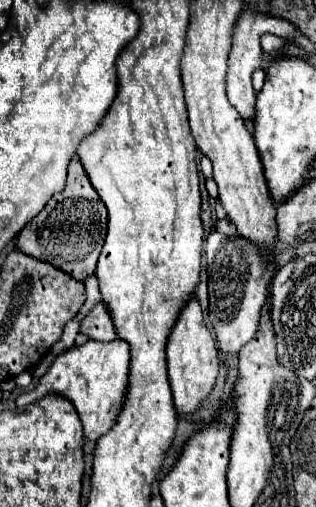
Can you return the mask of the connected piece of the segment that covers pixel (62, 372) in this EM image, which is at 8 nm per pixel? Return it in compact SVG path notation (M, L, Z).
M120 338L112 342L88 340L86 344L72 346L70 350L56 356L52 366L38 380L36 390L32 394L18 396L16 406L24 408L26 404L40 400L46 392L60 394L74 404L82 420L86 438L98 440L100 436L104 436L104 432L110 432L110 428L116 422L116 416L124 406L128 394L128 374L130 374L130 346L124 340Z

